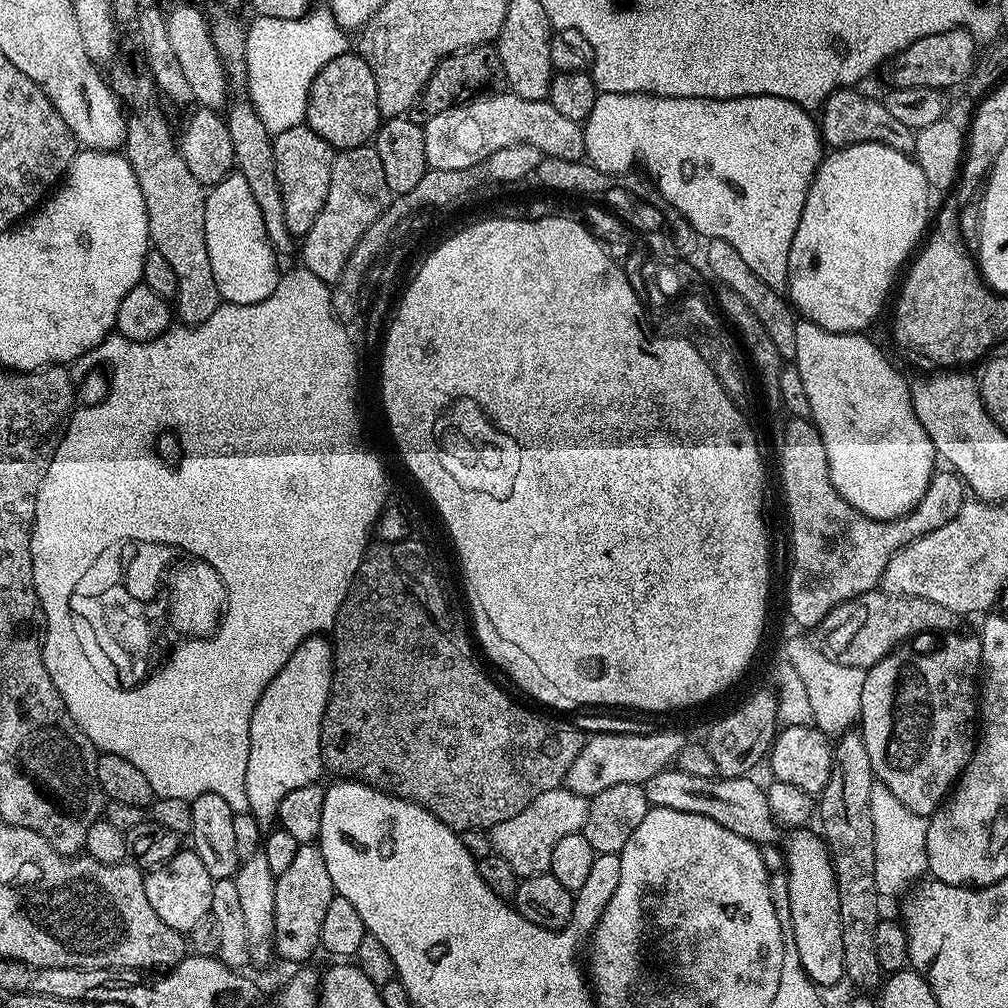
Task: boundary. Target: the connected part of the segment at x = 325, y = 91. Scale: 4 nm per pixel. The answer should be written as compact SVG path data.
M360 55L339 56L321 70L308 96L306 123L314 130L314 134L318 134L336 150L359 148L375 137L382 123L378 110L378 86L374 86L374 74L370 74L370 66L366 66Z

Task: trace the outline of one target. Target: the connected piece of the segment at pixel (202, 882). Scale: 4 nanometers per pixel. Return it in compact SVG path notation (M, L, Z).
M179 850L161 867L151 869L144 877L146 899L154 906L154 914L174 930L185 934L191 933L198 922L212 911L213 878L210 870L202 866L195 850Z

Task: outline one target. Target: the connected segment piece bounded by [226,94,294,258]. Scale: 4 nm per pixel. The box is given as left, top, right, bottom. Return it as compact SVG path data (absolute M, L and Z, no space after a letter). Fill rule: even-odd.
M247 95L233 99L226 108L226 119L230 130L230 142L234 142L234 158L236 159L235 171L246 178L250 191L258 201L258 210L262 210L262 222L266 226L266 234L272 243L272 249L277 257L284 258L292 252L294 238L290 230L286 230L286 214L282 211L282 190L278 186L278 174L274 166L274 150L272 149L273 133L262 126L262 118L254 110L254 106L248 101Z

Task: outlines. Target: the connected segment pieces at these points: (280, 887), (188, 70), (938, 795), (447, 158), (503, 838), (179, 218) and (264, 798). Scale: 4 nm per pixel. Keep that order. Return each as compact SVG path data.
M301 844L298 855L294 857L294 863L286 869L286 874L276 877L276 893L274 894L274 922L276 923L274 952L277 957L280 955L284 960L304 960L300 962L308 962L308 959L310 959L315 952L318 952L320 948L320 935L322 934L322 917L326 914L326 906L330 906L333 895L330 874L326 874L326 858L322 858L322 850L316 844Z
M176 4L172 9L167 9L166 19L170 43L174 55L182 65L182 71L192 91L192 99L199 107L220 110L229 103L228 79L224 73L222 60L214 50L212 35L208 29L208 20L198 9L190 4Z
M948 634L943 637L944 640L937 646L933 652L904 652L897 650L882 658L873 668L867 669L864 673L862 682L862 706L860 707L860 719L858 721L858 731L861 738L866 742L866 754L870 754L870 766L872 775L879 783L886 785L890 794L902 802L914 814L928 818L932 813L944 803L946 797L951 793L955 783L960 779L964 768L970 762L972 751L976 748L978 739L978 677L982 672L980 662L980 637L956 636L957 634Z
M505 90L460 105L459 108L442 110L442 114L434 114L423 121L424 137L426 138L426 162L429 168L438 170L466 170L483 165L489 156L506 146L534 146L544 156L566 158L567 160L583 160L584 130L581 121L571 120L563 114L558 114L554 106L547 100L527 100L515 96L512 91Z
M563 786L546 790L546 794L538 794L538 798L534 798L526 810L514 814L514 818L506 818L506 822L498 822L490 829L493 853L506 858L517 877L545 875L558 841L566 838L566 834L574 834L583 829L588 801L589 797L574 794Z
M126 130L122 155L130 162L134 178L138 178L138 190L142 190L142 202L146 202L151 247L170 262L178 277L175 319L184 326L206 322L222 301L214 283L214 270L210 270L210 254L206 254L205 185L190 174L175 135L156 132L156 136L132 136Z
M323 635L303 640L286 666L266 686L250 718L250 762L246 762L248 811L261 826L276 820L278 806L290 790L321 778L320 727L332 689L332 645Z

